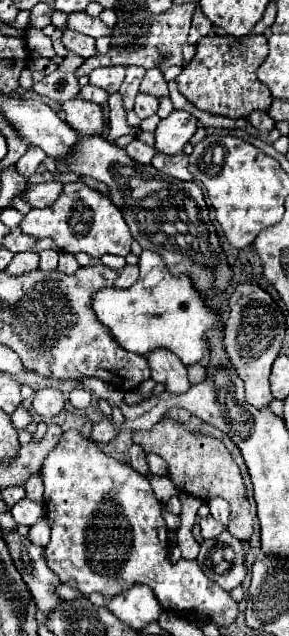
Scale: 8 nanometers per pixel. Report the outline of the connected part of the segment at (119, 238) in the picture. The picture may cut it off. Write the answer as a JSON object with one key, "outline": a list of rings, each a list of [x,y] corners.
{"outline":[[[82,182],[64,184],[54,206],[42,210],[32,208],[18,228],[34,238],[52,238],[56,246],[64,252],[86,252],[92,258],[100,258],[102,254],[128,256],[132,244],[132,234],[114,202],[110,202],[108,196],[102,196],[98,190]]]}

